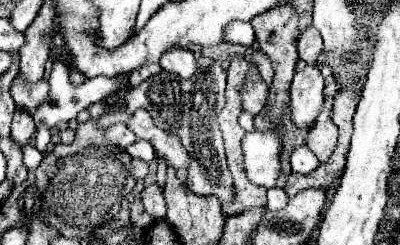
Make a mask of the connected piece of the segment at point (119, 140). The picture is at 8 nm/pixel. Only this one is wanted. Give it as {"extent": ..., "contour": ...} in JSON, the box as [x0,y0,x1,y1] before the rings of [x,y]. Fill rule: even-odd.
{"extent":[106,123,136,149],"contour":[[[116,123],[106,129],[106,139],[108,139],[108,143],[112,143],[116,147],[126,149],[128,145],[132,145],[136,141],[136,135],[124,123]]]}

